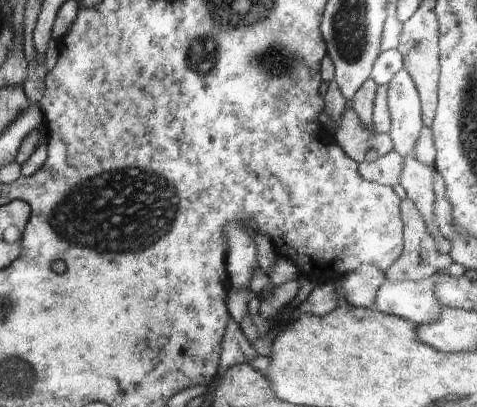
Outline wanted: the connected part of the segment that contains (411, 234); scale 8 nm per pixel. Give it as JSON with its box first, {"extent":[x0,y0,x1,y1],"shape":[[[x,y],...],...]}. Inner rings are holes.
{"extent":[386,198,453,282],"shape":[[[408,198],[401,201],[401,221],[404,223],[404,251],[401,253],[400,259],[386,271],[386,280],[392,280],[393,282],[419,281],[436,275],[441,269],[447,268],[453,262],[450,254],[441,254],[438,251],[436,242],[426,231],[419,209],[416,209],[414,203]]]}

